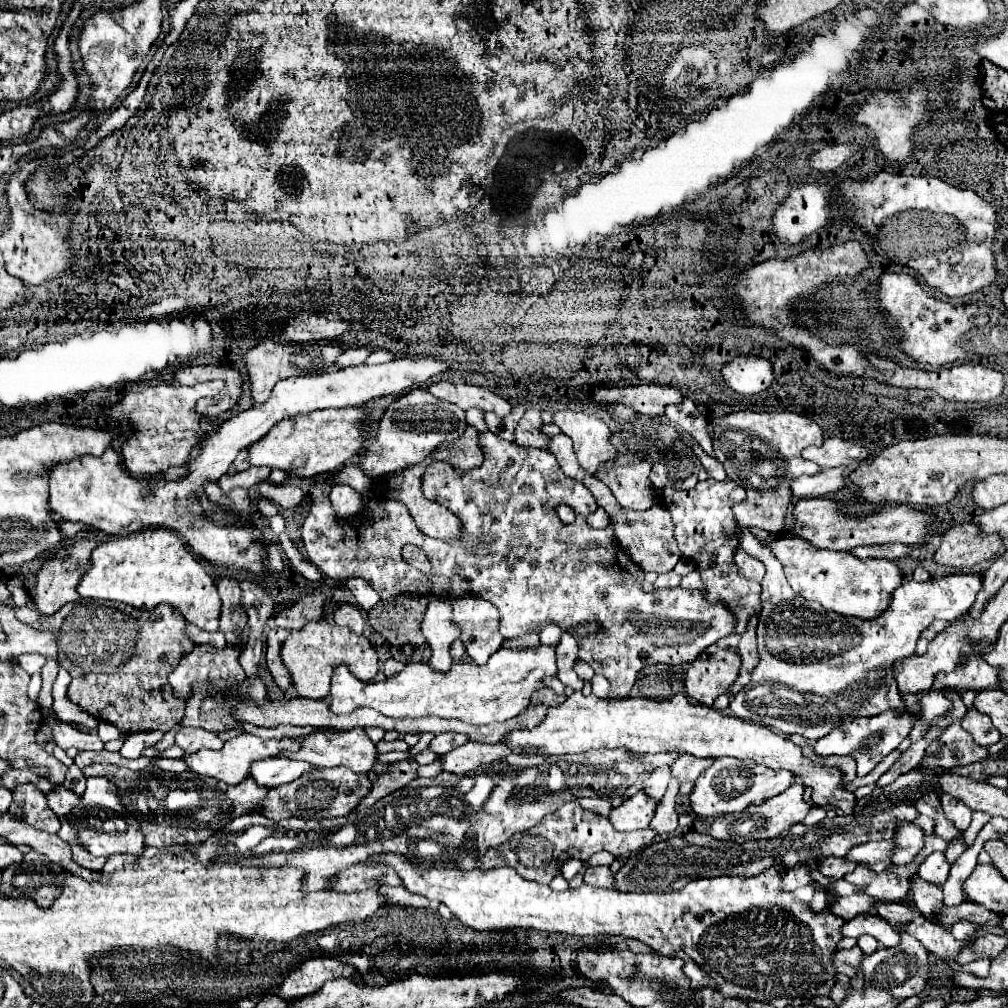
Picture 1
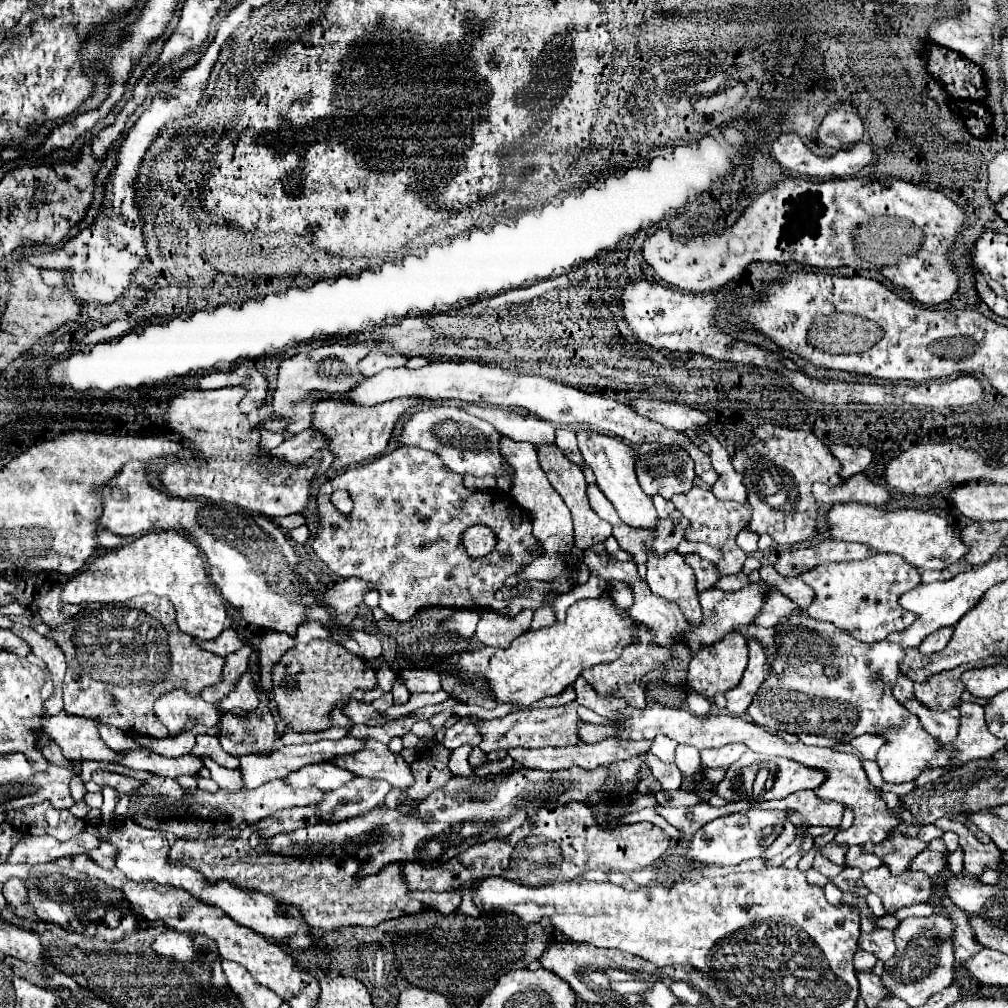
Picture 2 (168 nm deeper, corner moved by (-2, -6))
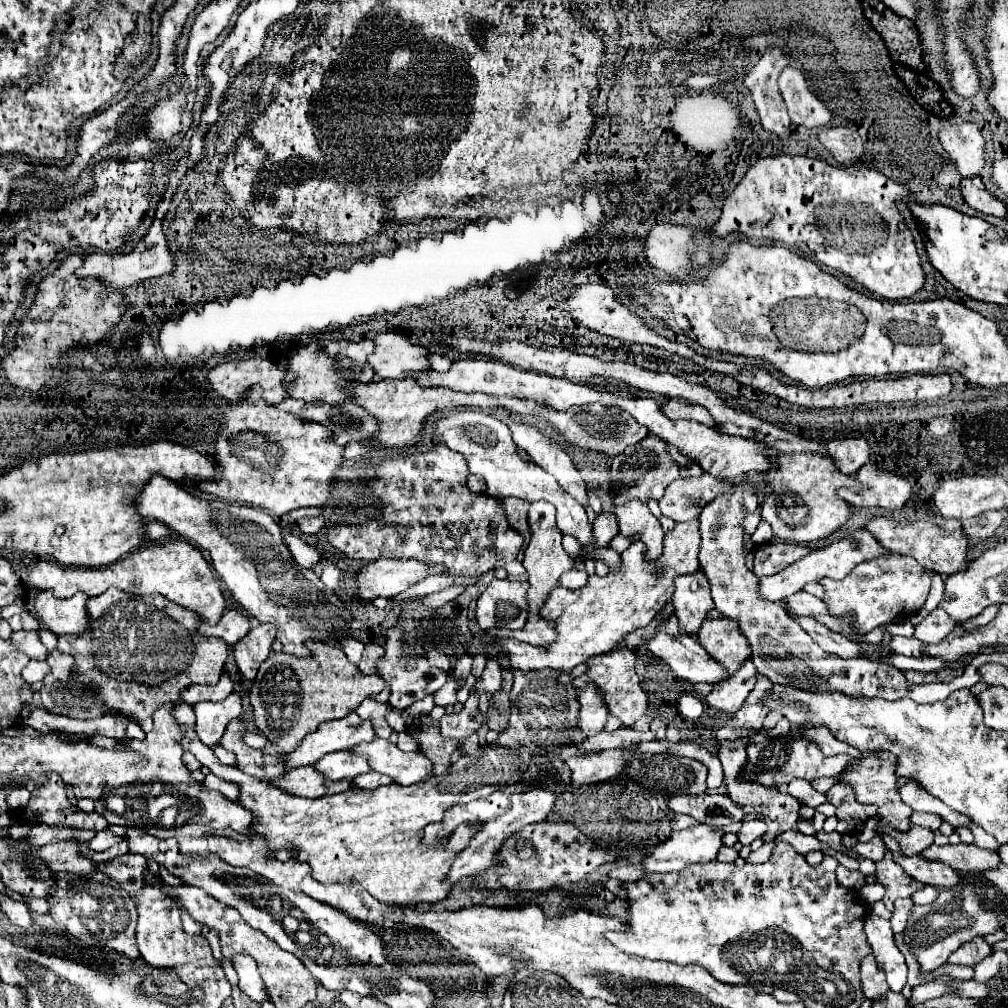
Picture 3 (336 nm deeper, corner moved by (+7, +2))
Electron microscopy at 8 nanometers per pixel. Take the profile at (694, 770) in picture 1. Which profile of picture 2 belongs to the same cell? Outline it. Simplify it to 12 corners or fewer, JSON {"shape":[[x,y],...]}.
{"shape":[[728,743],[720,749],[702,751],[702,765],[728,767],[748,747]]}

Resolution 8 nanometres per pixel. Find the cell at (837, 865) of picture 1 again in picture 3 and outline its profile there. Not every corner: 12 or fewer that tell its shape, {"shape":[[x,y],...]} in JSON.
{"shape":[[883,839],[855,843],[851,851],[879,861],[885,855]]}

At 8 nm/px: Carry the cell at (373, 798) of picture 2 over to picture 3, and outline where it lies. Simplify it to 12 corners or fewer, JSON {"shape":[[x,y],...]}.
{"shape":[[369,771],[355,777],[359,789],[375,789],[391,781],[389,777]]}

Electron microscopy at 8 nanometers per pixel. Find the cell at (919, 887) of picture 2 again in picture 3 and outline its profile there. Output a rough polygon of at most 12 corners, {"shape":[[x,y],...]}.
{"shape":[[889,849],[875,879],[887,889],[887,905],[923,887]]}

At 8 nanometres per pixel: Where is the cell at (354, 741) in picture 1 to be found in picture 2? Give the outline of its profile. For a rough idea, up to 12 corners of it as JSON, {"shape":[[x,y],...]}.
{"shape":[[368,739],[340,765],[358,777],[408,789],[412,769],[388,745]]}

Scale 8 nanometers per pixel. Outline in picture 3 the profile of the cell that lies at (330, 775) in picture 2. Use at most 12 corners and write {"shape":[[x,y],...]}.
{"shape":[[349,751],[325,755],[313,767],[331,781],[371,771]]}

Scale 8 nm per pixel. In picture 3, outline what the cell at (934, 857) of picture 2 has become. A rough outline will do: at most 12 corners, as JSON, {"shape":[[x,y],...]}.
{"shape":[[935,845],[919,855],[969,875],[1001,861],[977,845]]}

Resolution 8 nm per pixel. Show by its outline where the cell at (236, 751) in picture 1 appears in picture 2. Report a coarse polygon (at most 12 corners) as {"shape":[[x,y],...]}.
{"shape":[[364,739],[290,745],[270,755],[242,755],[240,771],[254,789],[300,767],[364,749]]}

